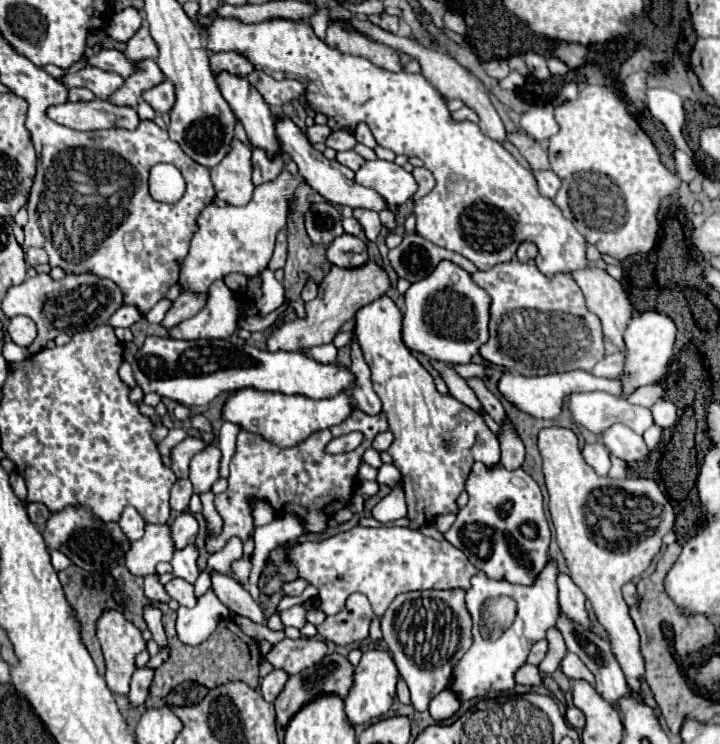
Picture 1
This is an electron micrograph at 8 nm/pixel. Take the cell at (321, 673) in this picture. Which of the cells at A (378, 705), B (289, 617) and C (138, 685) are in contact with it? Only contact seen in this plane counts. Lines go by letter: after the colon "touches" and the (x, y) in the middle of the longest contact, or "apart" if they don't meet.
A: touches (351, 684)
B: apart
C: apart

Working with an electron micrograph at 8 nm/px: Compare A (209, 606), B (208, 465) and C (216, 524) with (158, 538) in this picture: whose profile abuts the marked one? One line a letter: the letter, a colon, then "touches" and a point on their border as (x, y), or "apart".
A: apart
B: apart
C: apart

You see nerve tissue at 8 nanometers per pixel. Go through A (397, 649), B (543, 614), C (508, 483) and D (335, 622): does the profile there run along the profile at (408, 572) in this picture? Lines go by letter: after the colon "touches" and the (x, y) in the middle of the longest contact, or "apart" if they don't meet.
A: touches (420, 589)
B: touches (470, 581)
C: touches (464, 554)
D: touches (350, 596)

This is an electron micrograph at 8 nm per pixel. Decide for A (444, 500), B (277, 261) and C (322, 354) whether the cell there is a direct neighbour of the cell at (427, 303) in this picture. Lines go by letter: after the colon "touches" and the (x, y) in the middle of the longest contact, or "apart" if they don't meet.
A: touches (401, 334)
B: apart
C: apart

